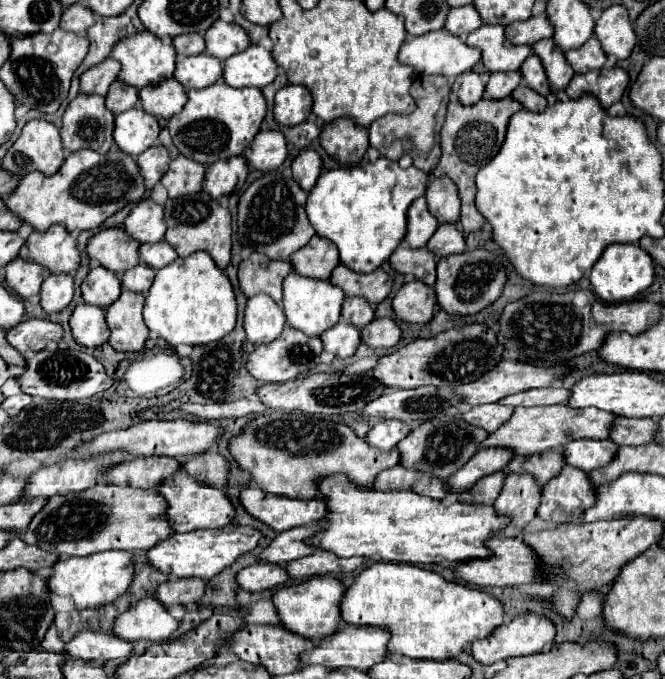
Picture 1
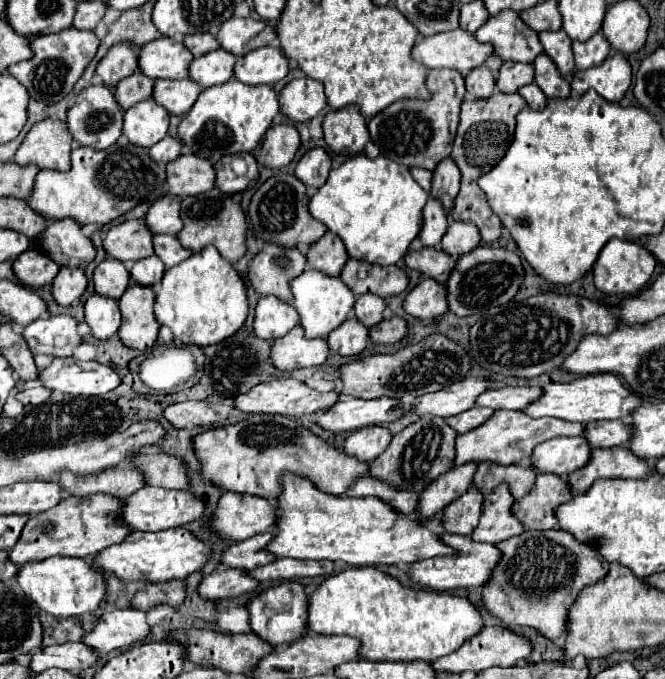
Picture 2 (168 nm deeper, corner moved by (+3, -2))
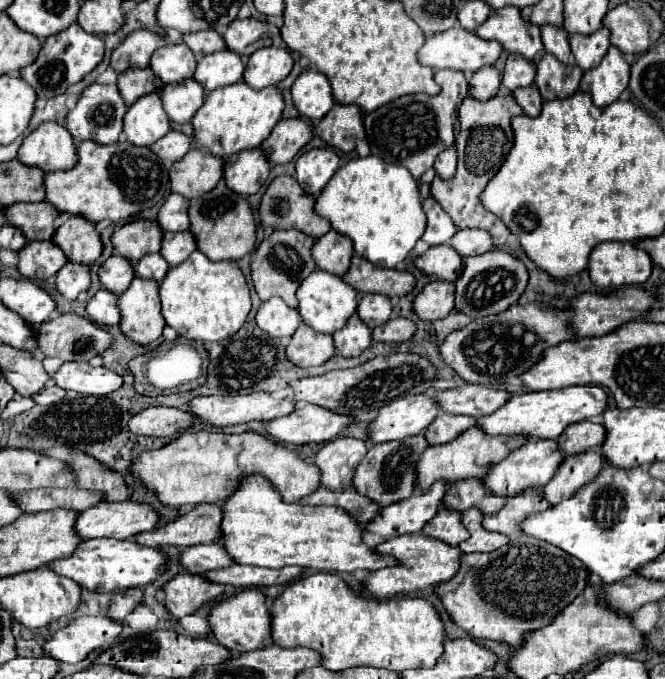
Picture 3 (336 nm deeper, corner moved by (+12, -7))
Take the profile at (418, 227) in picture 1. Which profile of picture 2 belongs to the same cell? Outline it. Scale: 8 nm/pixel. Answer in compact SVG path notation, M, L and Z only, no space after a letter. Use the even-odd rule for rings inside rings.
M433 198L427 200L427 204L423 206L423 226L419 232L419 240L423 246L439 246L445 230L449 226L447 214L445 210L441 210L441 204Z

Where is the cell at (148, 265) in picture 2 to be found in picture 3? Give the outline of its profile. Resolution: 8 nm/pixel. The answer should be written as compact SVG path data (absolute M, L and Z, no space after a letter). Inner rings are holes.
M152 253L144 259L140 259L136 263L136 275L142 277L142 279L154 279L160 283L160 279L166 277L170 265L166 263L166 259L160 255L160 253Z

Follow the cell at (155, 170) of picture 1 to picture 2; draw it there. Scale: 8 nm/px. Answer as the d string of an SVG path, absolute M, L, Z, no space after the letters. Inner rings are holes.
M165 136L161 142L157 142L155 146L149 148L149 156L157 164L167 164L167 162L175 160L179 154L181 154L181 140L171 138L171 136Z

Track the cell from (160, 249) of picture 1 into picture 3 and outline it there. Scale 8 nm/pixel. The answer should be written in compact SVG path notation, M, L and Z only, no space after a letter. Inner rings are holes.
M180 231L180 233L164 233L162 239L162 249L160 253L164 255L164 259L174 267L180 265L184 259L188 259L188 255L196 251L196 239L190 231Z

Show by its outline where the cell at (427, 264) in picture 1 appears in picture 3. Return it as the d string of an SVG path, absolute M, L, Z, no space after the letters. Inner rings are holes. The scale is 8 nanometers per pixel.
M436 245L416 259L416 267L430 277L456 281L462 271L462 255L450 245Z

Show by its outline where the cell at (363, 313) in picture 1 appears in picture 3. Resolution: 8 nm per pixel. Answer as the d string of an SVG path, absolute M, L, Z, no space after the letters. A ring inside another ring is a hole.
M364 295L358 305L358 315L370 329L374 329L390 319L392 303L386 295Z

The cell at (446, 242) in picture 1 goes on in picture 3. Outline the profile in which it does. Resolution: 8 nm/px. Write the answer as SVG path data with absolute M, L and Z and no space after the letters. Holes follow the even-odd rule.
M476 229L476 231L458 231L452 241L452 247L456 247L456 251L460 251L464 257L466 255L482 255L486 251L490 251L492 245L492 235L484 229Z

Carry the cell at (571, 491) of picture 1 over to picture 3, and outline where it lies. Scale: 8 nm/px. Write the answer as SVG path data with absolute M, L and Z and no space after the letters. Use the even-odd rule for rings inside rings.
M524 491L512 499L494 515L486 515L482 525L488 531L504 533L504 535L518 535L520 533L520 519L526 519L532 513L546 511L550 505L538 491Z

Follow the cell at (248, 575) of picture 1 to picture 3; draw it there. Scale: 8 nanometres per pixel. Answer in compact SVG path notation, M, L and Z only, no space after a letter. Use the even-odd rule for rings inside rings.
M178 573L162 587L164 591L164 607L174 619L184 615L192 615L202 603L214 601L224 593L222 585L214 585L204 581L198 575Z

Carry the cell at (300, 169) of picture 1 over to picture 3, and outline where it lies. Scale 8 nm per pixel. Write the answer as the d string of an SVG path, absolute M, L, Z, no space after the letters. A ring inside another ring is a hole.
M310 149L296 161L296 179L308 195L318 197L336 173L338 163L340 157L332 149Z

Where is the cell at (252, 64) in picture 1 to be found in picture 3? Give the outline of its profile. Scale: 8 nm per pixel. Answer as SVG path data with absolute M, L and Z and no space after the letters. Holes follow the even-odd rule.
M266 47L266 49L256 51L248 59L244 81L252 89L264 89L286 79L292 67L294 67L294 59L288 49Z

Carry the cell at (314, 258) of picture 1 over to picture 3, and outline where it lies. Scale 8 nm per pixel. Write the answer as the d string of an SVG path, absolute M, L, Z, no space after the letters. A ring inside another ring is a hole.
M328 231L324 237L316 239L312 247L312 257L316 259L316 265L340 277L348 271L352 255L352 241L338 231Z

